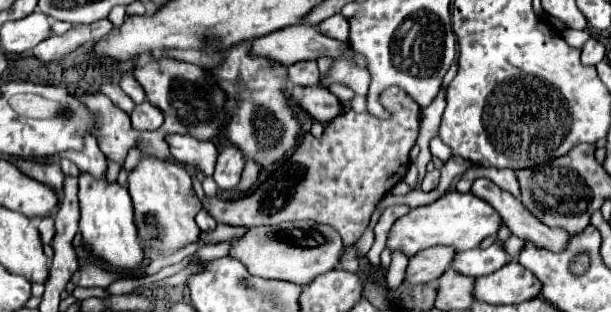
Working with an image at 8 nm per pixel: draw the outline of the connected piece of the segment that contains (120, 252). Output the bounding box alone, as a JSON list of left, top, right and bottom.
[78,172,144,272]

